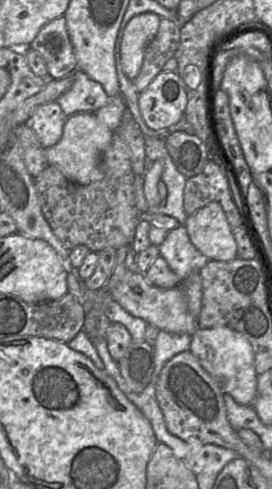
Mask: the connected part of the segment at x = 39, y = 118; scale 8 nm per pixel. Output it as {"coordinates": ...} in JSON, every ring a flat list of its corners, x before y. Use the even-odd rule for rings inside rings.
{"coordinates":[[56,101,38,106,29,118,29,124,43,148,55,145,61,138,68,117]]}

